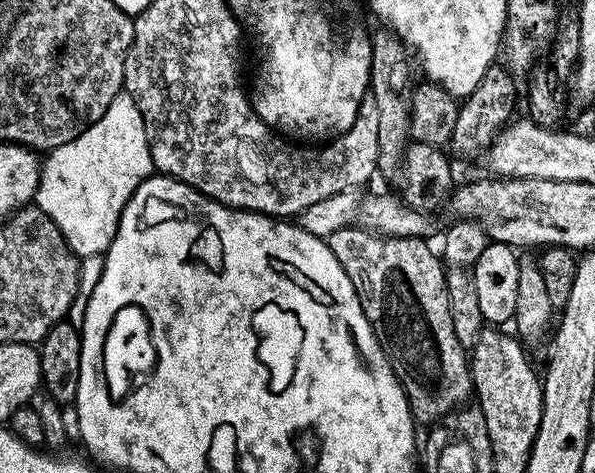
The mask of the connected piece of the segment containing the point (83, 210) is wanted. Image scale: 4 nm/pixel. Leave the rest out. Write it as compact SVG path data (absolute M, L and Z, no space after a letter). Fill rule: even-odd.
M123 91L116 95L116 99L112 99L108 111L104 111L104 115L100 115L100 119L89 125L83 133L76 135L72 143L64 143L45 154L40 165L38 190L34 192L33 204L44 211L44 215L48 215L48 219L61 231L75 257L102 257L116 235L118 220L130 202L130 196L154 172L140 107L136 107L130 94Z

